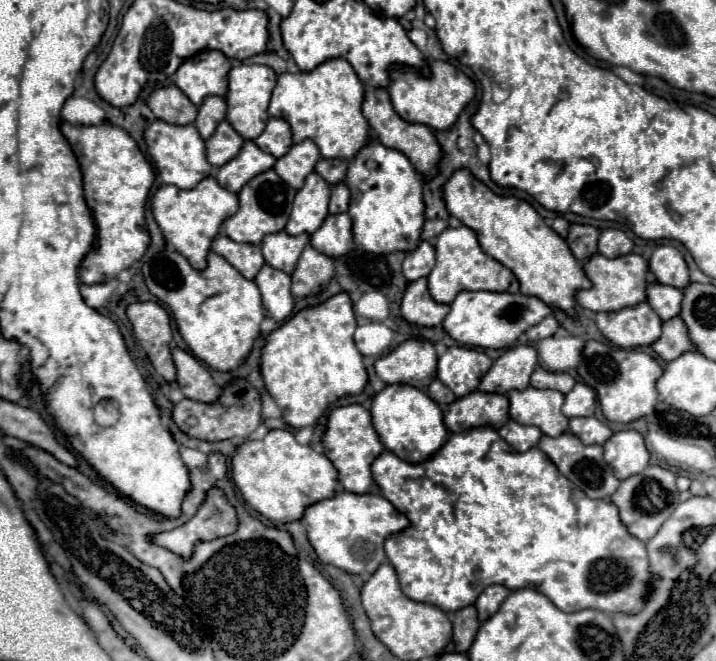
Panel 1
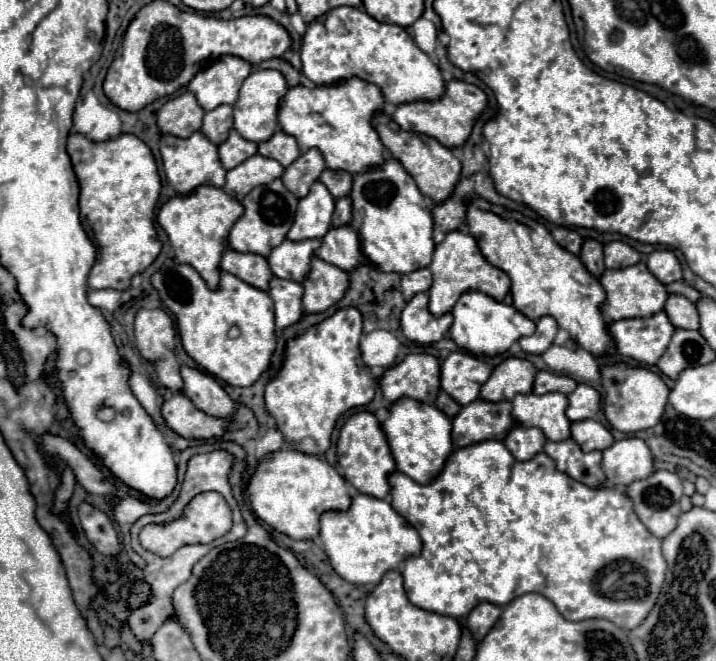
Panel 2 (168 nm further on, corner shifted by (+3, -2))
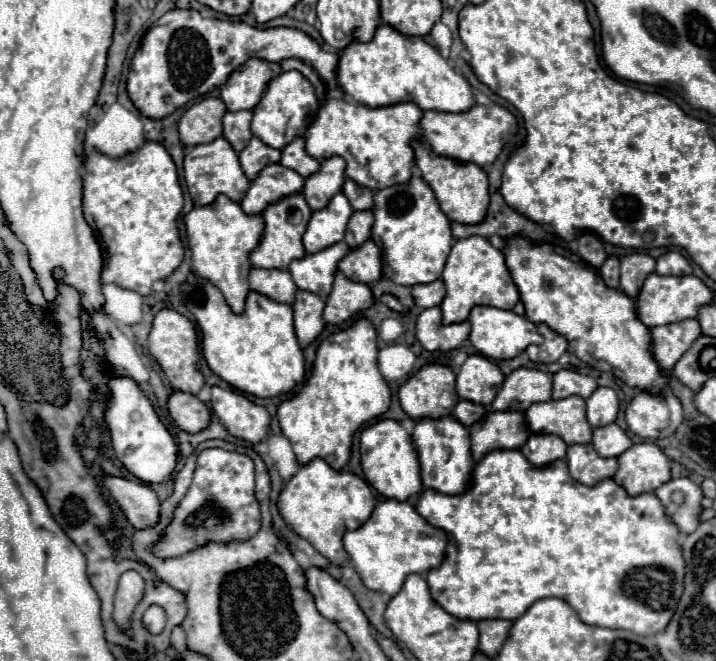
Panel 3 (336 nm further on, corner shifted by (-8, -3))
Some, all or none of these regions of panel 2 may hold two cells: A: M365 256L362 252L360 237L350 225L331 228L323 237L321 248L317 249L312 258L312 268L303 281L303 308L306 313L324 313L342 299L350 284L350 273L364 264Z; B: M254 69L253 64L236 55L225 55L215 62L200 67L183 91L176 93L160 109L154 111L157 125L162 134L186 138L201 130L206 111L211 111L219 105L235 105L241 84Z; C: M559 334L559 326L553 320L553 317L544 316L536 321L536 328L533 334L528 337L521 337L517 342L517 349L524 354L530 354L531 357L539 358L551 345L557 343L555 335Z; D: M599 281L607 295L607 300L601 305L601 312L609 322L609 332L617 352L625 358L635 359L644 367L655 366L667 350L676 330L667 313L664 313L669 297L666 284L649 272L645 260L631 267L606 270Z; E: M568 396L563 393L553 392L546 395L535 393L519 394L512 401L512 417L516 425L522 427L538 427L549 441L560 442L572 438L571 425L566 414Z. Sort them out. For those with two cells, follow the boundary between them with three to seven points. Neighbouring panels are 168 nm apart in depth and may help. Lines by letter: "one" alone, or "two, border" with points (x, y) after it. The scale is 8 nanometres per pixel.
A: two, border (315, 256), (342, 268), (349, 274)
B: two, border (185, 89), (194, 96), (198, 104), (205, 111)
C: one
D: two, border (663, 311), (660, 310), (651, 316), (620, 319), (609, 323)
E: one

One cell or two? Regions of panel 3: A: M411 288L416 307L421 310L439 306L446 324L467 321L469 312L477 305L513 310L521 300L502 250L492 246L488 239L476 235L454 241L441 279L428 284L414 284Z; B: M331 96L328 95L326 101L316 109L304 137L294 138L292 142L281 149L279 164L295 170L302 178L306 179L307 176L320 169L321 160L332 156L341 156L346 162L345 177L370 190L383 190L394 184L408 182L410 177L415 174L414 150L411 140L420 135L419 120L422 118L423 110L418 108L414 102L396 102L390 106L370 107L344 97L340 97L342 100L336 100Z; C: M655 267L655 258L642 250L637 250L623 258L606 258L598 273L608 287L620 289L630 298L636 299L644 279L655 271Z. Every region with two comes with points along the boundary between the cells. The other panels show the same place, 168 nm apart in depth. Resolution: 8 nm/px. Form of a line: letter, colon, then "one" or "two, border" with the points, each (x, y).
A: two, border (441, 279), (445, 287), (445, 293), (440, 305)
B: two, border (304, 137), (305, 149), (319, 161)
C: two, border (619, 259), (618, 286), (620, 288)

